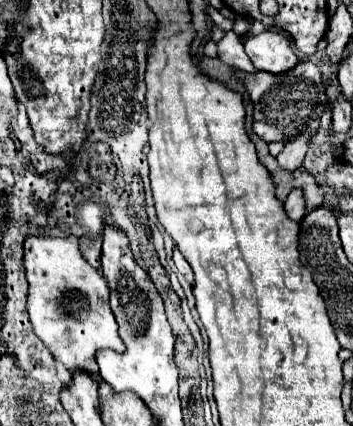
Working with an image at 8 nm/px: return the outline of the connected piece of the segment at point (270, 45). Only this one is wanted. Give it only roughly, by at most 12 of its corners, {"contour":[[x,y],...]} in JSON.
{"contour":[[264,30],[244,50],[260,72],[278,76],[298,64],[282,32]]}

